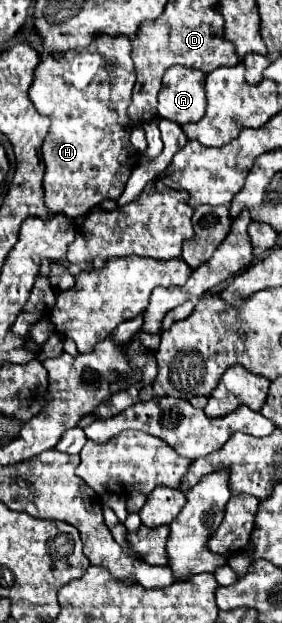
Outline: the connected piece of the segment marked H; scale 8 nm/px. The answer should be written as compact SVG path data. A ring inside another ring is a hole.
M96 38L86 56L82 54L66 54L60 60L52 56L44 58L34 72L34 82L30 86L30 100L40 114L46 114L50 122L48 136L42 144L42 160L46 166L44 172L44 202L52 214L64 214L68 218L82 218L102 200L118 200L132 170L140 162L140 152L130 144L130 132L134 124L130 122L126 108L132 102L134 88L134 70L130 58L130 40L128 38Z

